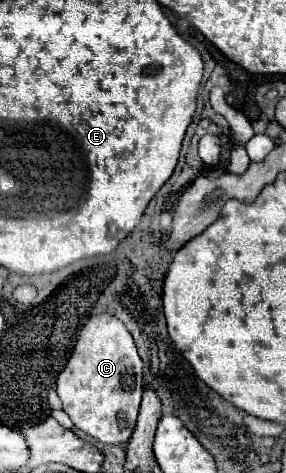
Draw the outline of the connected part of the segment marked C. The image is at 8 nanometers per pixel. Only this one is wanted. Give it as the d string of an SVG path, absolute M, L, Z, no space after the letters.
M92 316L78 334L68 364L56 380L56 392L76 428L104 444L128 442L144 392L142 360L126 326L110 316Z

